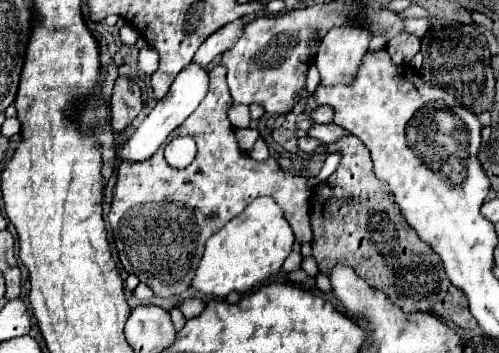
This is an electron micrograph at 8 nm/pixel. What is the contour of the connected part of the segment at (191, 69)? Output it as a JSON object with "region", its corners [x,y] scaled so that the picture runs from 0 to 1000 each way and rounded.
{"region":[[[383,178],[375,195],[367,195],[367,207],[359,207],[359,218],[347,229],[339,263],[311,297],[311,309],[287,337],[287,348],[271,365],[271,377],[251,399],[251,416],[242,416],[234,428],[234,450],[242,462],[295,456],[303,445],[303,433],[311,433],[319,422],[319,411],[331,405],[339,377],[351,371],[395,309],[395,297],[415,269],[415,252],[419,252],[419,207],[411,195],[399,195],[399,184]]]}

